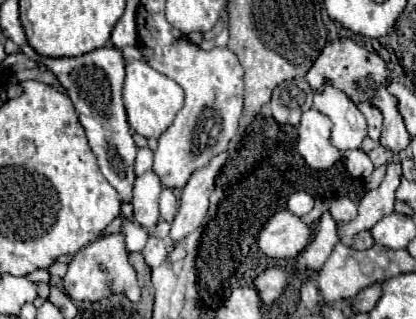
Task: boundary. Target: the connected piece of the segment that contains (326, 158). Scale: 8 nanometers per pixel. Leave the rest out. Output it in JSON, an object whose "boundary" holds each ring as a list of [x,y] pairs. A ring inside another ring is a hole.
{"boundary":[[[309,109],[301,117],[297,151],[311,169],[329,169],[341,159],[341,151],[331,145],[331,127],[331,119],[317,109]]]}

